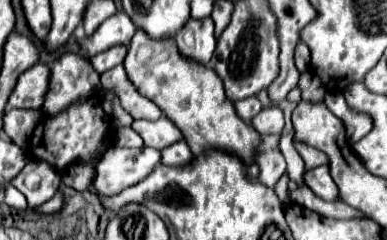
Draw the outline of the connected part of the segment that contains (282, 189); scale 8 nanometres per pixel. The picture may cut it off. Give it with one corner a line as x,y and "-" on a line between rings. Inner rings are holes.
285,172
274,188
275,192
277,193
277,196
279,197
279,200
281,201
283,209
285,209
287,205
291,204
291,200
287,195
288,182
288,174
287,172

